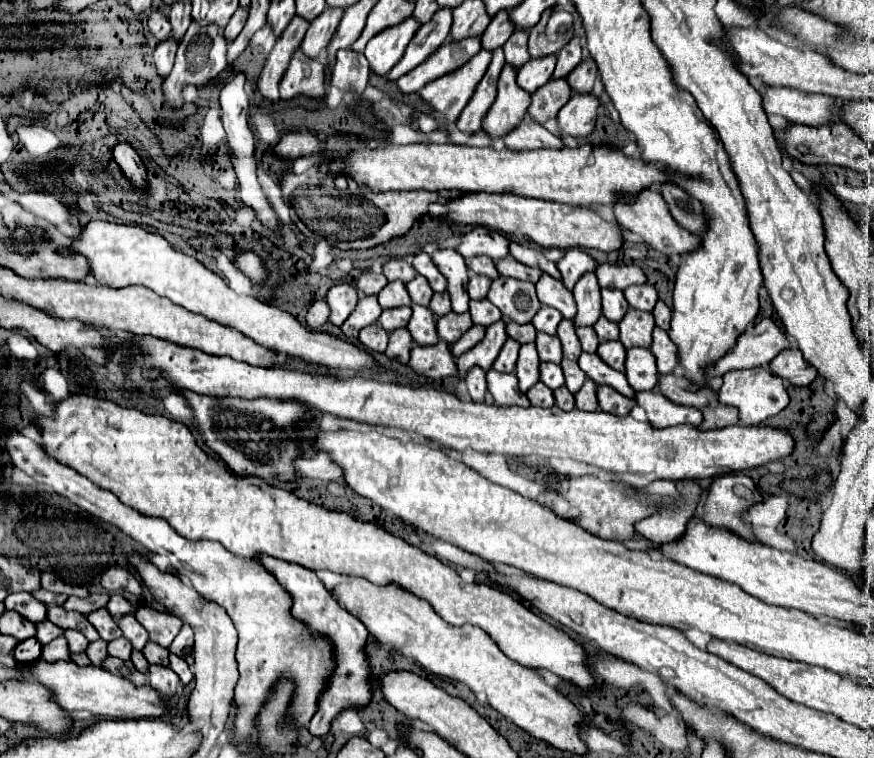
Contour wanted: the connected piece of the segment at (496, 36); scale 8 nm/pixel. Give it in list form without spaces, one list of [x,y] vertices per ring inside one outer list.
[[[502,11],[502,15],[496,15],[496,17],[490,21],[490,25],[486,27],[486,31],[484,31],[484,35],[482,35],[482,49],[494,51],[494,49],[502,47],[512,33],[514,33],[514,27],[510,27],[508,13]]]

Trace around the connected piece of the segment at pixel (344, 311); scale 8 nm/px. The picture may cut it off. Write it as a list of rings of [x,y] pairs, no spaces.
[[[338,283],[328,291],[326,303],[330,307],[330,319],[328,321],[332,325],[340,327],[344,323],[344,319],[348,319],[348,315],[354,311],[354,307],[358,303],[358,291],[350,283]]]

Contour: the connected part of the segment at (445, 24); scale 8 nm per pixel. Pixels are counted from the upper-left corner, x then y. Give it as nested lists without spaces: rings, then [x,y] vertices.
[[[438,9],[434,19],[430,19],[430,23],[426,23],[426,27],[420,27],[416,31],[416,35],[412,37],[412,41],[406,47],[404,57],[388,73],[388,81],[396,81],[398,77],[406,75],[414,67],[424,63],[436,49],[440,49],[442,43],[446,43],[446,39],[450,35],[450,15],[452,15],[450,9]]]

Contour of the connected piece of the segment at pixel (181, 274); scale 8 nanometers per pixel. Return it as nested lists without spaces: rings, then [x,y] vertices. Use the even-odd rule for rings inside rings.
[[[90,221],[82,229],[80,237],[74,241],[74,251],[90,259],[92,279],[104,279],[110,287],[128,287],[144,285],[154,293],[168,297],[172,303],[186,307],[188,311],[206,315],[208,319],[218,319],[228,327],[238,329],[252,341],[264,347],[276,347],[280,355],[286,355],[292,361],[320,363],[334,369],[352,369],[352,371],[376,371],[374,359],[364,351],[354,347],[348,341],[338,337],[310,331],[306,325],[298,323],[290,313],[262,303],[252,295],[234,293],[216,273],[206,269],[200,261],[190,255],[184,255],[170,247],[170,243],[154,233],[146,233],[142,227],[128,227],[108,221]]]

